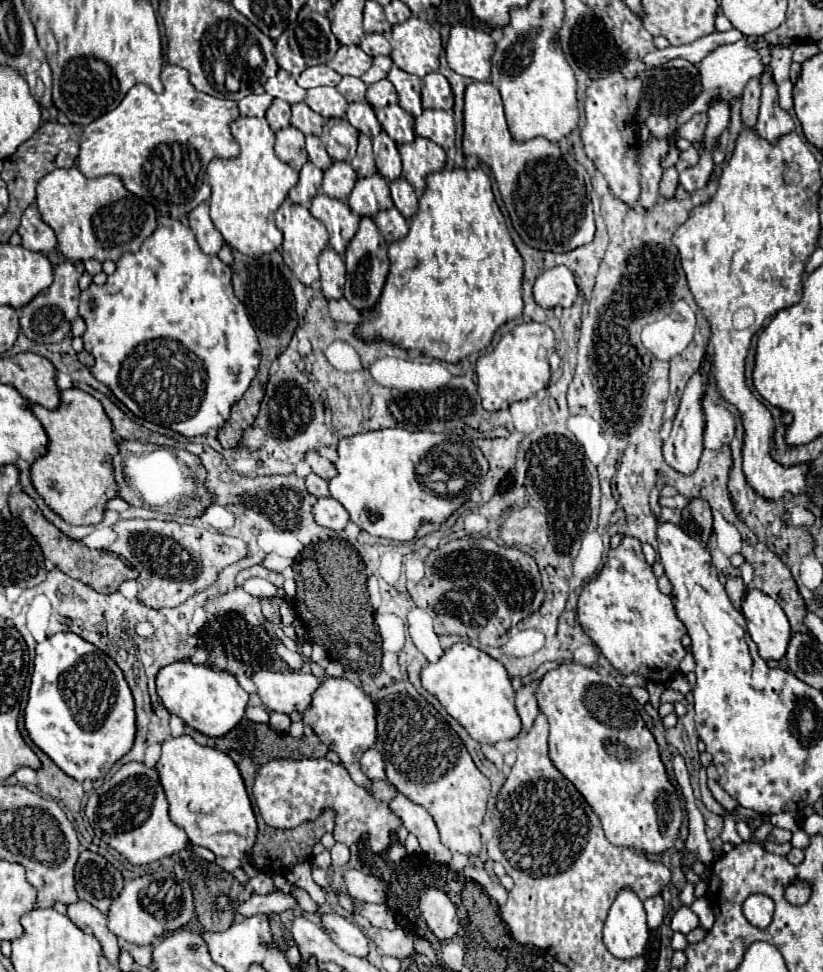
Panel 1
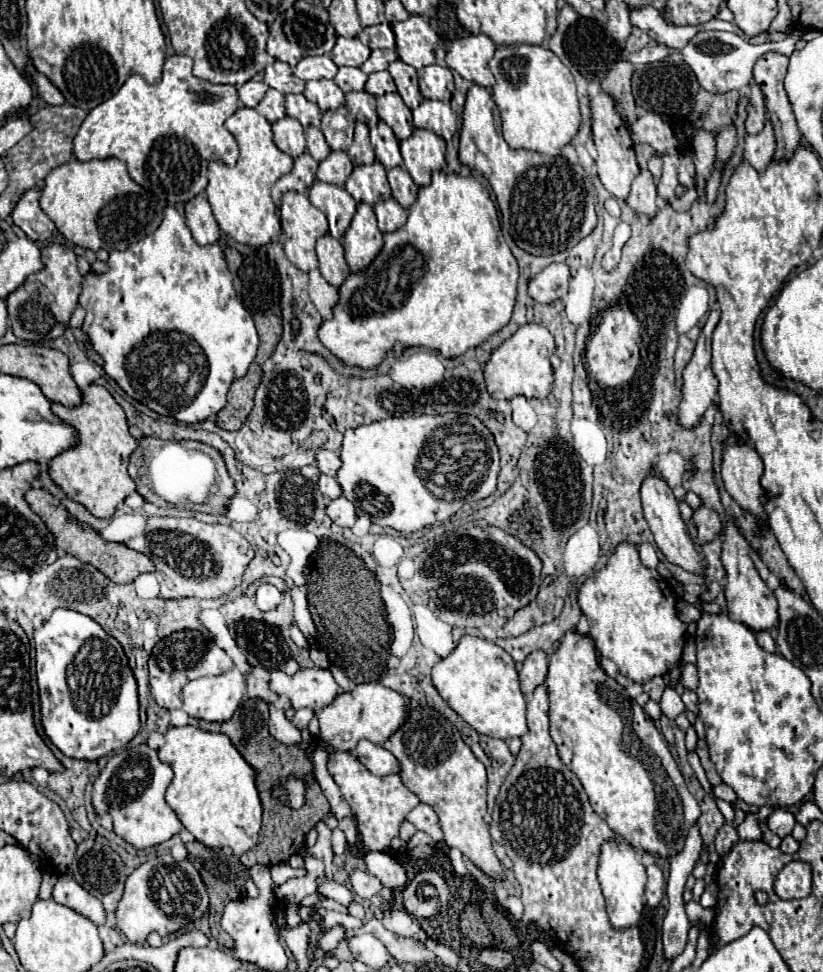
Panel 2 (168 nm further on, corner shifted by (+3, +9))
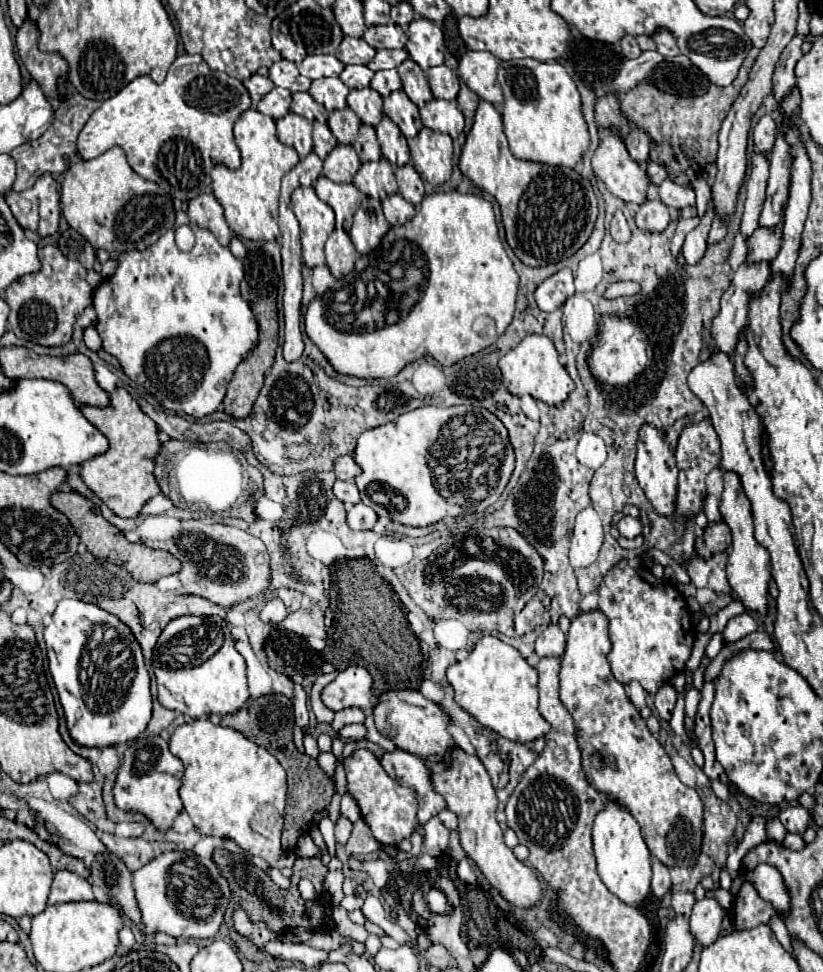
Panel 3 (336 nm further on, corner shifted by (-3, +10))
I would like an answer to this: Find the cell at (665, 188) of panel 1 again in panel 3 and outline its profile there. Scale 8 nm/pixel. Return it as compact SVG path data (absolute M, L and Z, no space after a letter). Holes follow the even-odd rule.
M666 178L660 188L660 200L666 204L666 206L672 206L676 210L682 210L686 206L694 206L696 204L696 198L694 198L694 190L692 188L682 188L680 184L674 184L670 178Z

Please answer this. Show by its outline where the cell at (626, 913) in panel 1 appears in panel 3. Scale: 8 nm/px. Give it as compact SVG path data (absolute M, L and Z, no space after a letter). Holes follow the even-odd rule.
M606 798L604 808L594 818L592 842L598 860L598 874L606 884L606 888L614 892L622 902L630 906L638 906L650 890L652 870L650 870L650 852L642 840L640 826L634 820L634 816L618 802Z

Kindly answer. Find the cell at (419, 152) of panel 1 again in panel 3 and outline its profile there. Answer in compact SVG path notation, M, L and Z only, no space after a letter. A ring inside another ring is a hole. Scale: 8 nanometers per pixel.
M422 128L410 144L412 164L424 182L440 186L450 180L452 174L452 138L448 134Z

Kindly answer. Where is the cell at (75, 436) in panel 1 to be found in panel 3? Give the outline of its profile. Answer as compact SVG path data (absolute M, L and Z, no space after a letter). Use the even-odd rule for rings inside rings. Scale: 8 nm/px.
M116 388L110 394L112 404L106 408L82 406L82 414L108 438L110 448L106 454L96 456L82 464L82 480L94 490L104 504L108 504L122 518L136 518L144 504L160 494L160 486L154 478L154 460L162 448L158 440L158 426L152 418L148 418L138 402L124 390Z

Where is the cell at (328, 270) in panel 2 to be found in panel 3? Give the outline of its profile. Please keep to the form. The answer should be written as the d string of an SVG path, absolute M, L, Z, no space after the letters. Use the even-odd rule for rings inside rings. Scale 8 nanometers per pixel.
M336 228L328 236L328 242L326 242L326 264L332 272L332 276L342 278L342 276L346 276L346 272L352 272L356 258L358 258L358 252L356 252L348 232Z

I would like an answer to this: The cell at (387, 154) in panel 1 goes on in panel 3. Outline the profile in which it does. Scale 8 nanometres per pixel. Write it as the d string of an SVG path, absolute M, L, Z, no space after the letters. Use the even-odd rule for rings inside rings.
M384 116L382 122L376 126L376 134L382 146L382 154L386 160L390 160L392 166L404 166L410 162L410 150L406 138L388 116Z

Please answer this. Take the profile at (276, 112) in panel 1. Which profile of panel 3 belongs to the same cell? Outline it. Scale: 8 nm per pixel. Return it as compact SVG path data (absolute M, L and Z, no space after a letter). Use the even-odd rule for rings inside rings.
M274 88L256 104L256 108L258 112L278 120L290 112L290 102L292 102L292 94L286 88Z

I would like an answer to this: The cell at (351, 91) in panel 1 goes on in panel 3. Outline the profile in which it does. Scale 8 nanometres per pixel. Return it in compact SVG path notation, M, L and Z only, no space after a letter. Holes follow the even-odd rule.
M346 66L344 72L340 74L340 80L348 86L348 88L366 88L370 86L374 72L368 66Z

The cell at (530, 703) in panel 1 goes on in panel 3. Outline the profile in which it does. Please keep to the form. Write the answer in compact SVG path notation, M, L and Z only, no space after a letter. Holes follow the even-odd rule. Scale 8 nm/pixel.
M550 624L536 638L536 654L542 656L562 656L566 646L566 636L558 624Z

